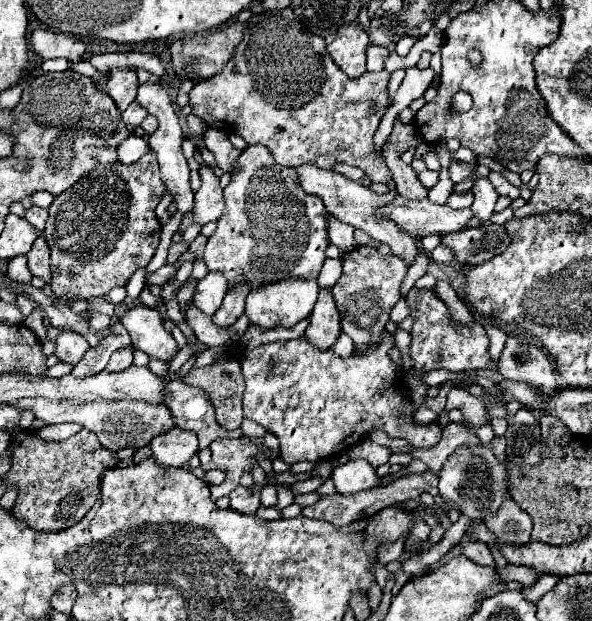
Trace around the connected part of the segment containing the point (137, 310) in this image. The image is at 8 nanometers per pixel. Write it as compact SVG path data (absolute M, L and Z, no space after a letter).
M136 304L120 314L120 322L128 330L132 344L150 358L170 360L178 352L172 334L168 334L162 326L164 318L158 310Z

